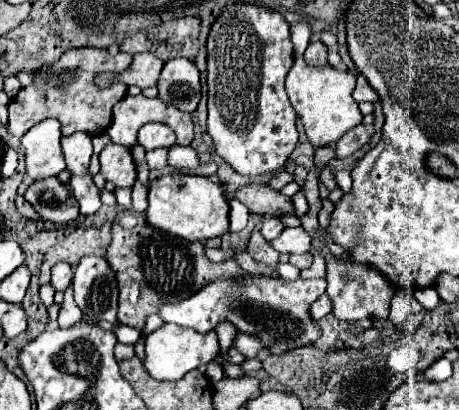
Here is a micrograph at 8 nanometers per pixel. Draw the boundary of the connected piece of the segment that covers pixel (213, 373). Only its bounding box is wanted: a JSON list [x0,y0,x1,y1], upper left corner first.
[205,358,223,384]

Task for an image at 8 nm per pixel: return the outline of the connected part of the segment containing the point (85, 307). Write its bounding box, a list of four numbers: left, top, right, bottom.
[73,256,117,322]

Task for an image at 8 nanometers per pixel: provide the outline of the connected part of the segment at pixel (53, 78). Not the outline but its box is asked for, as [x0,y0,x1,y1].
[9,48,131,138]

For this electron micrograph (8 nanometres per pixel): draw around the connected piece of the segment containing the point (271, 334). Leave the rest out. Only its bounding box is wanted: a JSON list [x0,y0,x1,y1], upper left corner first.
[157,274,325,354]

